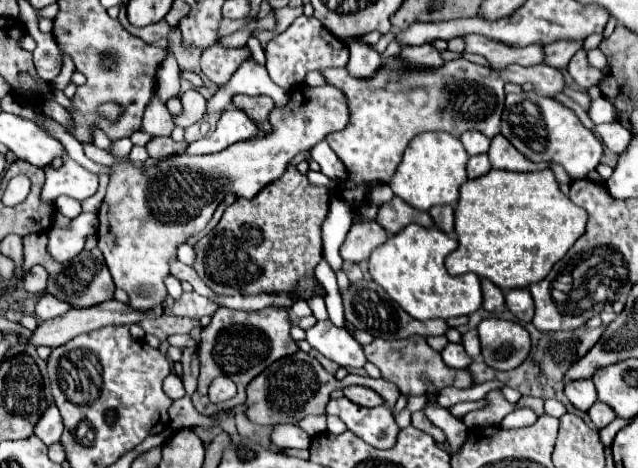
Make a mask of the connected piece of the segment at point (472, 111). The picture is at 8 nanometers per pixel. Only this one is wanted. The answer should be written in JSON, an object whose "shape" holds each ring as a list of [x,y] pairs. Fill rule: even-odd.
{"shape":[[[391,57],[373,79],[353,79],[347,69],[323,69],[321,73],[325,81],[341,89],[349,101],[349,125],[343,131],[327,135],[327,143],[349,171],[349,179],[339,183],[337,195],[355,209],[355,221],[363,219],[357,209],[365,203],[365,193],[379,183],[391,181],[407,143],[415,135],[423,131],[447,131],[461,137],[461,133],[475,129],[493,139],[499,135],[501,119],[497,113],[487,111],[497,111],[497,95],[503,95],[505,83],[533,83],[535,91],[545,97],[553,97],[565,87],[561,71],[551,65],[509,65],[507,69],[495,71],[467,59],[449,61],[441,69],[407,73],[407,67],[403,67],[397,57]]]}

